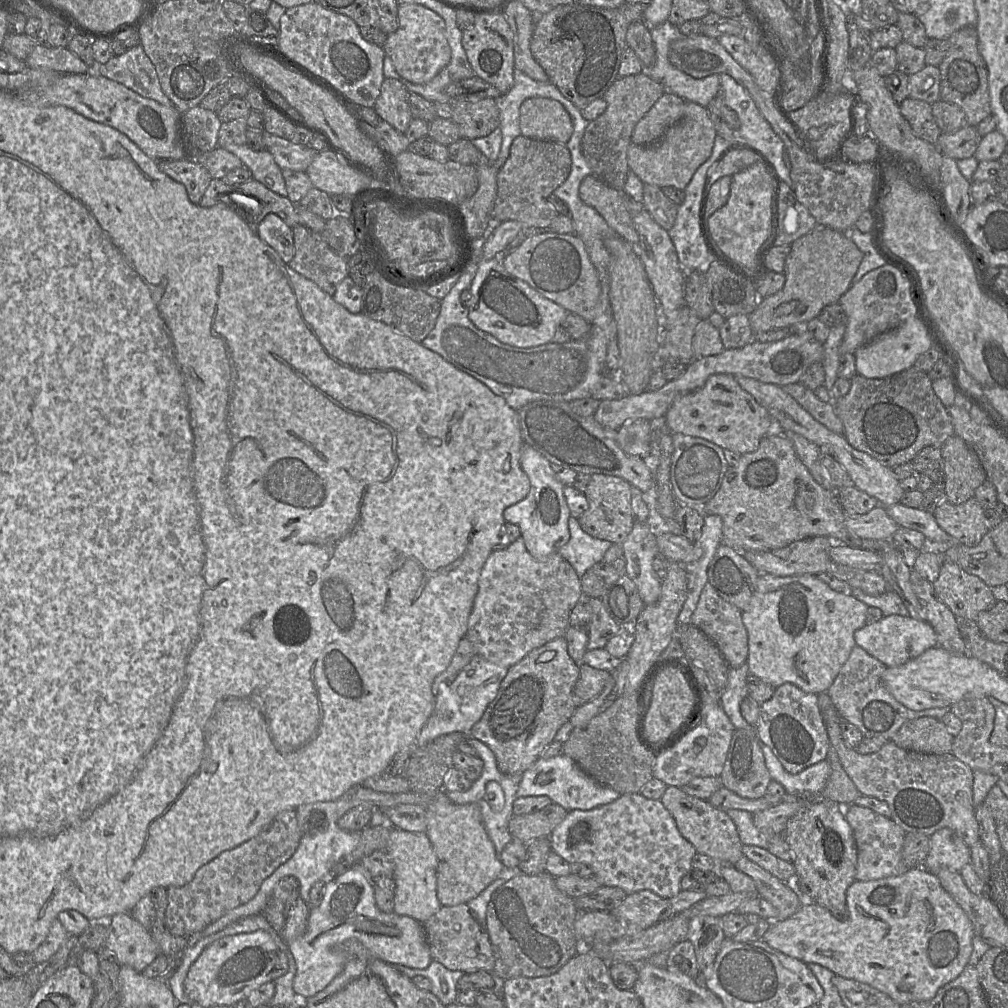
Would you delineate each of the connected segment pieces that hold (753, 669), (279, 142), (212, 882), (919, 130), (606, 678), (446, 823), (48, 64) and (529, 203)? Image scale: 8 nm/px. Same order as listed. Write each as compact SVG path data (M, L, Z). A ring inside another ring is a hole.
M760 573L751 600L742 611L742 622L748 635L749 674L774 688L791 683L806 693L827 693L856 646L854 632L866 625L867 609L868 606L850 592L833 591L816 575L777 577Z
M263 131L265 149L274 157L281 169L306 172L317 151L309 145L295 144L288 139Z
M297 810L283 811L257 836L220 853L200 867L186 885L167 888L168 906L165 916L170 933L189 937L203 931L227 912L246 904L258 893L262 882L293 856L302 837Z
M909 97L899 106L914 134L928 143L937 144L942 131L932 114L932 106L925 101Z
M585 663L579 665L580 674L573 690L576 708L597 697L612 678L612 672L596 669Z
M445 792L426 808L426 833L438 859L437 897L442 906L456 906L475 898L505 867L486 831L479 805L452 803Z
M36 44L25 59L27 67L51 69L60 73L84 74L90 67L67 47L44 47Z
M522 135L516 137L506 162L497 173L497 194L492 209L492 222L515 220L520 222L523 228L549 227L558 213L548 202L548 198L566 180L570 170L571 154L565 144L530 139Z

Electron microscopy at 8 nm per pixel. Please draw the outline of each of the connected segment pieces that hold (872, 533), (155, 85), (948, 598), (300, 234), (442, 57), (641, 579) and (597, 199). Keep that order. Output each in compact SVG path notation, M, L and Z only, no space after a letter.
M877 505L866 514L846 516L845 527L860 538L890 539L899 525L888 515L886 507Z
M141 44L122 55L112 56L102 65L97 65L96 72L123 84L142 97L155 100L164 106L173 106L162 91L156 69Z
M943 561L938 578L932 583L938 597L957 617L957 619L969 619L976 621L978 615L993 607L997 602L991 587L975 575L964 571L952 561Z
M297 224L292 228L294 257L288 265L333 296L339 283L348 276L347 259L338 256L321 236Z
M418 4L398 5L398 28L382 46L396 72L414 84L430 82L451 59L444 20L432 10Z
M635 521L631 532L621 546L626 560L627 576L635 583L644 605L655 604L661 594L661 580L656 576L652 566L653 559L659 554L653 525Z
M592 175L586 176L579 187L581 200L593 207L615 233L636 247L638 251L639 236L622 192Z

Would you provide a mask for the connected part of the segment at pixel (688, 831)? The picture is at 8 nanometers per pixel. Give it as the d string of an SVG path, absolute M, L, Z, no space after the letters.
M667 786L660 801L672 815L680 834L693 845L696 852L711 857L718 865L735 865L744 856L742 852L743 844L740 841L736 825L725 811L714 808L706 800L686 794L681 788L676 786Z

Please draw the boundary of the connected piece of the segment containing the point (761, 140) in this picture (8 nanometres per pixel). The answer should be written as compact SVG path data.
M719 74L719 76L725 103L737 114L740 121L740 127L737 130L733 130L736 141L745 142L748 147L761 154L772 165L780 180L792 189L790 177L791 161L783 141L763 118L747 90L731 76L727 74Z

